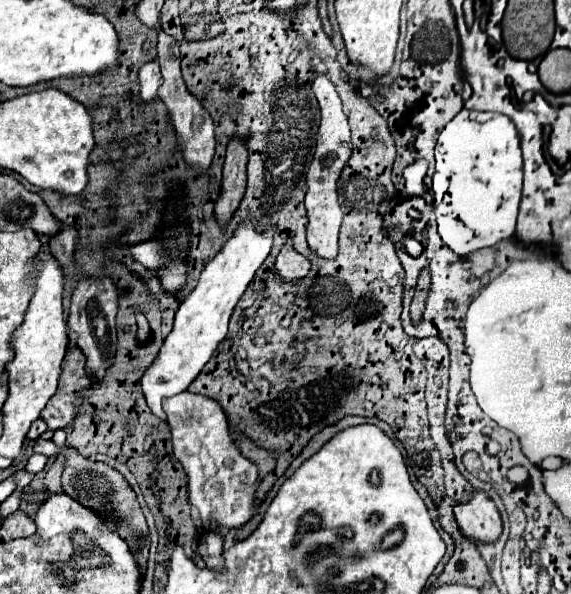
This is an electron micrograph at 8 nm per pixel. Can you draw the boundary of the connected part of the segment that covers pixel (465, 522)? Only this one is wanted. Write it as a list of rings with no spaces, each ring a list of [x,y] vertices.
[[[475,492],[469,502],[457,504],[455,518],[463,536],[473,542],[493,544],[503,530],[499,510],[485,492]]]

